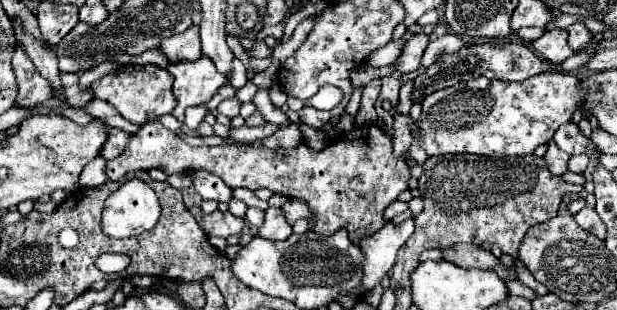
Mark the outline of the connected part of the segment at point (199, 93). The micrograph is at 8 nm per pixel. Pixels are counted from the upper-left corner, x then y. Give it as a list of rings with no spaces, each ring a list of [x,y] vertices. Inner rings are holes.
[[[206,56],[194,62],[178,62],[170,64],[168,72],[174,76],[174,96],[178,106],[174,108],[174,116],[182,122],[184,110],[188,106],[204,106],[222,86],[230,82],[230,78],[216,70],[214,62]]]

